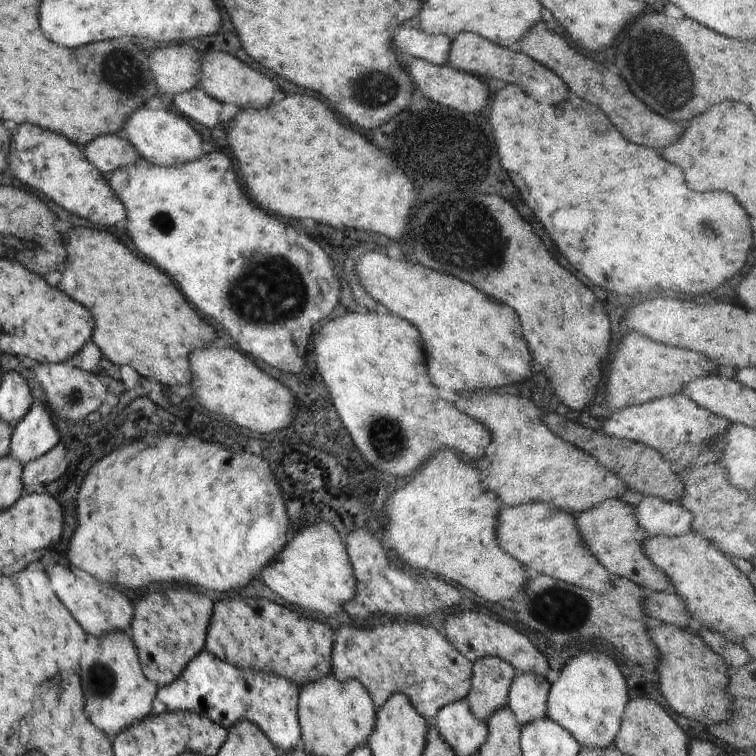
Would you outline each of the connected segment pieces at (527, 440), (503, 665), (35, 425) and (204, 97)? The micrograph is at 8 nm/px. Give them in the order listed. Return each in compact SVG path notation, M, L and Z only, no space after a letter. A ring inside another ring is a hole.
M474 392L466 398L464 412L482 422L496 438L494 460L488 466L488 490L506 506L542 500L552 504L552 508L578 514L604 500L619 498L628 489L593 456L554 436L540 420L540 410L532 402L524 404L522 398L512 394Z
M485 657L473 664L471 688L467 695L470 713L487 724L488 718L503 707L507 706L507 699L512 682L517 678L515 669L510 664L495 657Z
M36 398L26 416L13 428L9 454L22 465L33 462L58 445L61 436L54 426L55 418Z
M194 88L188 92L175 94L174 106L178 112L187 120L194 120L202 126L214 128L218 124L218 112L220 112L220 102L208 96L202 88Z

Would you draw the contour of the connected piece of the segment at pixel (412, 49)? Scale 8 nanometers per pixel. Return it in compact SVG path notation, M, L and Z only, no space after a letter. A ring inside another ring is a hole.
M403 24L394 34L394 46L435 65L446 65L450 54L451 39L443 34L428 34L416 25Z

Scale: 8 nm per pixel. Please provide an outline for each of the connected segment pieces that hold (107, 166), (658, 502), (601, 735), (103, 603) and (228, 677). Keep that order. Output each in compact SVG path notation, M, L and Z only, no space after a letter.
M104 134L82 147L84 156L105 176L141 159L136 148L122 134Z
M644 495L635 508L635 516L639 526L646 528L650 535L678 537L691 531L692 514L678 502L669 502L657 497Z
M582 652L572 657L552 682L547 695L547 718L564 728L581 748L604 749L615 742L626 702L628 688L615 662L600 652Z
M57 563L46 566L45 570L52 590L56 592L60 602L66 606L70 615L74 616L74 620L80 624L86 634L98 637L106 632L129 632L134 617L134 605L124 594L116 592L114 588L110 588L94 578L90 578L90 582L88 582L86 576L84 578L80 574L76 576L72 570Z
M203 650L186 666L177 680L158 688L153 701L152 713L155 716L175 711L198 713L226 730L230 730L238 722L247 721L254 724L278 752L288 753L302 746L302 734L297 712L298 704L299 688L291 681L261 671L237 668L227 664L227 661L218 660Z

